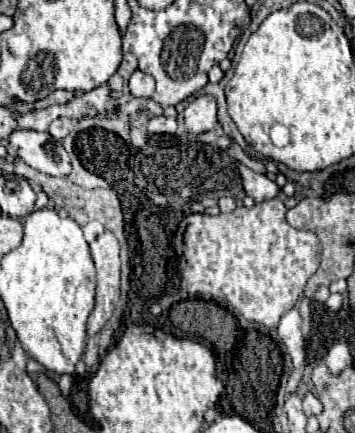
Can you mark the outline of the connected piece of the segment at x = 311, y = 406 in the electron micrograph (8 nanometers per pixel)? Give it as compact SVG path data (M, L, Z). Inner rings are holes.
M306 392L306 394L304 394L302 404L304 404L306 416L318 416L318 414L322 412L322 404L320 404L320 400L318 400L312 392Z

